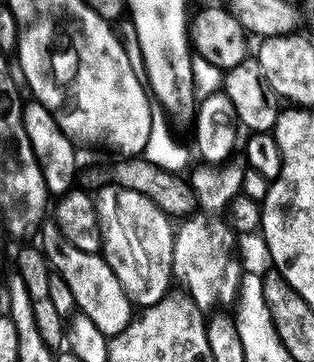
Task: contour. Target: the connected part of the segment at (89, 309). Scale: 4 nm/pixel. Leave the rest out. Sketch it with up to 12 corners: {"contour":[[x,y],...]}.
{"contour":[[59,224],[38,240],[75,311],[104,336],[122,334],[134,305],[100,252],[78,250]]}

